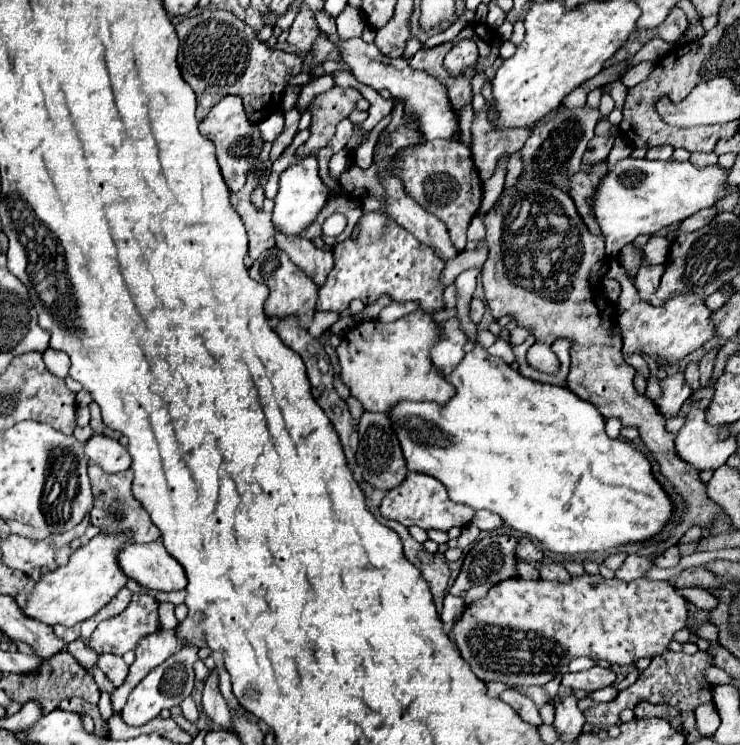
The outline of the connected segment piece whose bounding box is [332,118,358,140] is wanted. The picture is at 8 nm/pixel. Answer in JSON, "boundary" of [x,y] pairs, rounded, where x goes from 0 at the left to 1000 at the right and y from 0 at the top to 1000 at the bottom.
{"boundary":[[[465,158],[465,161],[457,166],[454,183],[451,183],[449,188],[473,188],[476,180],[478,180],[478,174],[481,174],[481,169],[484,169],[484,166],[476,166],[470,158]]]}

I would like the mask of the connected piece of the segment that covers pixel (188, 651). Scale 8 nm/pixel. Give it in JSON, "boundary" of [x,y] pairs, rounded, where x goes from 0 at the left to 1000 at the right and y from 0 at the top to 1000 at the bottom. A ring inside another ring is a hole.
{"boundary":[[[246,867],[238,878],[232,878],[227,886],[222,886],[214,897],[208,897],[173,934],[173,942],[165,953],[165,966],[173,974],[192,974],[211,964],[219,953],[230,953],[232,948],[241,948],[249,937],[259,932],[262,923],[262,889],[268,886],[268,870],[265,867]]]}

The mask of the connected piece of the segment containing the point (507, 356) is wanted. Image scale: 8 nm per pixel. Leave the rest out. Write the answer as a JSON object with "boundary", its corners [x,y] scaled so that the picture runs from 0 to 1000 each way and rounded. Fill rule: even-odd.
{"boundary":[[[673,454],[665,464],[662,464],[662,475],[665,478],[673,478],[678,483],[684,483],[684,489],[692,489],[695,486],[695,472],[692,472],[692,464],[686,459],[681,459],[678,454]]]}

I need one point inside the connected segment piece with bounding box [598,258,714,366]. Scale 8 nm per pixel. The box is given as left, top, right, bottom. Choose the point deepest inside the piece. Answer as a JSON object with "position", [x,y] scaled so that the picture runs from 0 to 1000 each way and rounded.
{"position":[904,446]}

